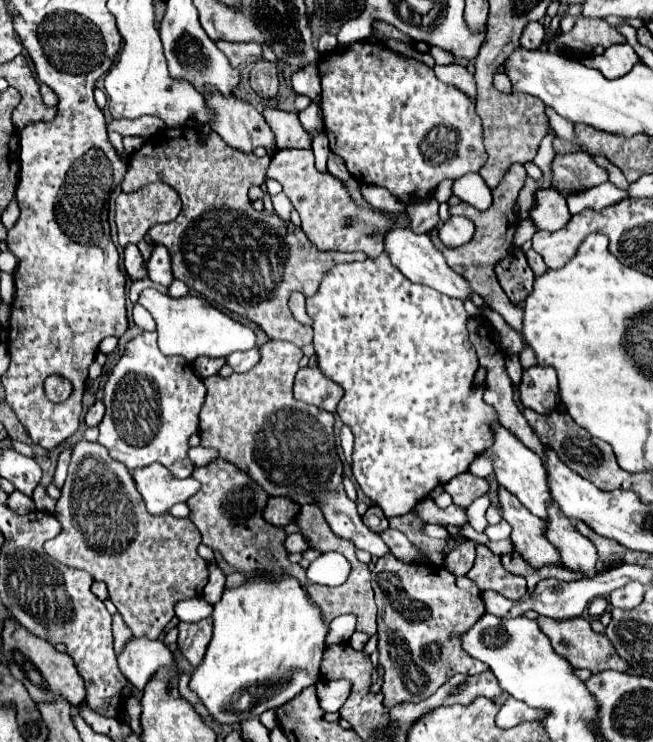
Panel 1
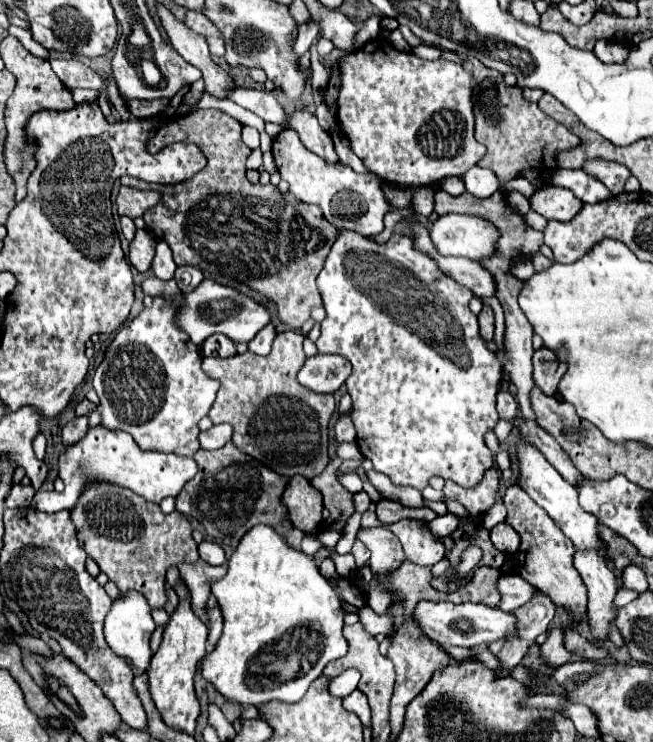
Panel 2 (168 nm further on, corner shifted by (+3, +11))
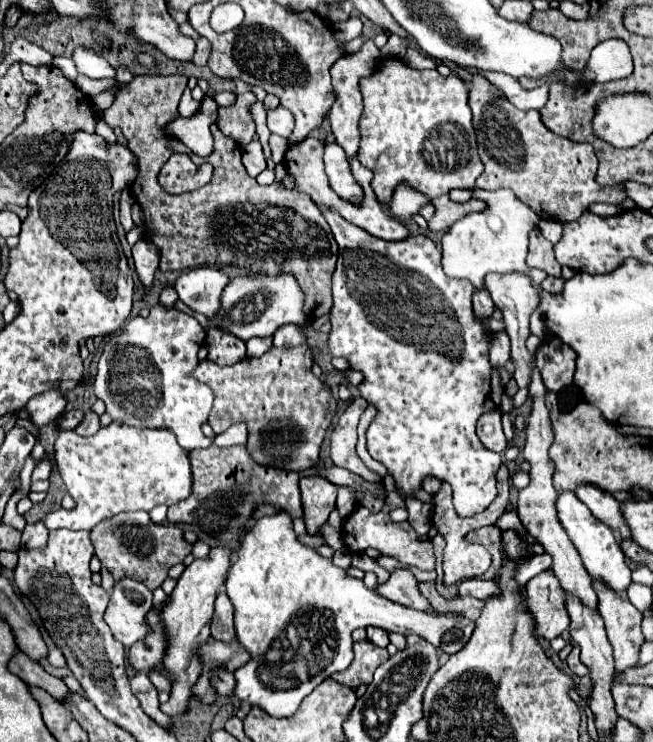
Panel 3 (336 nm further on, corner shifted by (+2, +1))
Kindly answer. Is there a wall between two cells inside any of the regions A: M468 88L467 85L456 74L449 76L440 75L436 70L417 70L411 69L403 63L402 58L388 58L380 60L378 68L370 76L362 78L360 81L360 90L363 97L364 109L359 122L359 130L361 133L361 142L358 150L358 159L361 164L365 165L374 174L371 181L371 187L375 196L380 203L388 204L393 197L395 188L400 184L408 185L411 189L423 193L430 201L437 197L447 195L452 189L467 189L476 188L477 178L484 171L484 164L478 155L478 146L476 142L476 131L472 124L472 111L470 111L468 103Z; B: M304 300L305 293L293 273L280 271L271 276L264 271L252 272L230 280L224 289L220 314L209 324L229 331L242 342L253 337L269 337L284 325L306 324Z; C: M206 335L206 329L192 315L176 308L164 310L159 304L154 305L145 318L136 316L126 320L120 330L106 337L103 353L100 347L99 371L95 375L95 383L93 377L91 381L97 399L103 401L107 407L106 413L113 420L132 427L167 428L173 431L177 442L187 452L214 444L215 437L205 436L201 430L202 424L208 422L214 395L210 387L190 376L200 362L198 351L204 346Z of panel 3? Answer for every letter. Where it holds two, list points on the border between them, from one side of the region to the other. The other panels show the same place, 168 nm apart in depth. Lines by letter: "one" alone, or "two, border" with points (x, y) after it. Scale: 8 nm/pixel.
A: one
B: one
C: one

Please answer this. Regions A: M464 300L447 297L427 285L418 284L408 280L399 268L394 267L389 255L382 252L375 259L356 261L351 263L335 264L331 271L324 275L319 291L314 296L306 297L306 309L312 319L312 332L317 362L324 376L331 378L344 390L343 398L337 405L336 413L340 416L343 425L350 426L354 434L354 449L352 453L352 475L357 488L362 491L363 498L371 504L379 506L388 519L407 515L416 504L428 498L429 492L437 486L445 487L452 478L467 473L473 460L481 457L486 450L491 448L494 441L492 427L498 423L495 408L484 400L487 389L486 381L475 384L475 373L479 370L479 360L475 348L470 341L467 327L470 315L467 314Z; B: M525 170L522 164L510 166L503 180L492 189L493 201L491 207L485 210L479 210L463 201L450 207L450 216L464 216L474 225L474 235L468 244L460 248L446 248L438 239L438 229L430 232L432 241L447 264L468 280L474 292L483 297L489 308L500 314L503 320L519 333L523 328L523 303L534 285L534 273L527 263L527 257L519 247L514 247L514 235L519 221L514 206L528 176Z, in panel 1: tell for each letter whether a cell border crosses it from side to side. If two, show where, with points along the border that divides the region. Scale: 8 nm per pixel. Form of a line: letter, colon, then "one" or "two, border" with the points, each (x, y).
A: one
B: two, border (514, 247), (494, 266), (494, 272), (502, 290), (514, 302), (522, 304)

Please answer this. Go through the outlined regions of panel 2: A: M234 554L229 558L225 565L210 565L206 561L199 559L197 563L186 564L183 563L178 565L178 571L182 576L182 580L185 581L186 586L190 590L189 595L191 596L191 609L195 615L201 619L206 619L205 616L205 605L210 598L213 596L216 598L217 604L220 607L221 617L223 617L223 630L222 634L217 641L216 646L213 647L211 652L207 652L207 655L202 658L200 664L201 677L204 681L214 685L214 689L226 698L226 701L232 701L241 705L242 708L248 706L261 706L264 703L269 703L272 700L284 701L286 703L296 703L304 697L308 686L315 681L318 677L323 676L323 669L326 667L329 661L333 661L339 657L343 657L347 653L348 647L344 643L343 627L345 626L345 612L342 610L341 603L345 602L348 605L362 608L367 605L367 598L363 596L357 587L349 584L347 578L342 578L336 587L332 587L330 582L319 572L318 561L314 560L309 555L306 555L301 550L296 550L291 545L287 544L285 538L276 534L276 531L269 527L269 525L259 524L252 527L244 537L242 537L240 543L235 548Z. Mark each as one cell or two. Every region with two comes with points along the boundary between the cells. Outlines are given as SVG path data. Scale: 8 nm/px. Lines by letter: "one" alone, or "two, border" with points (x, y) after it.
A: two, border (227, 564), (226, 572), (210, 587), (211, 595)

